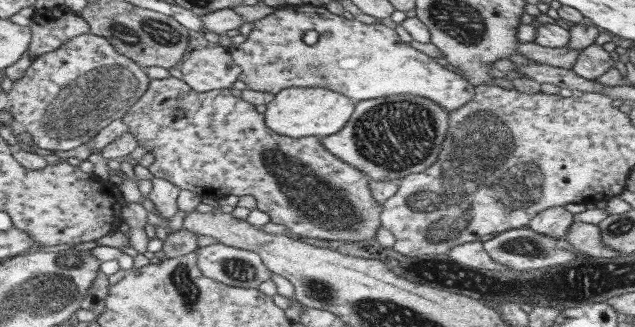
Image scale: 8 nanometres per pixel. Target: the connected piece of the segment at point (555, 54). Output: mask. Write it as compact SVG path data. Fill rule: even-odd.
M520 42L517 53L541 64L551 67L571 69L581 55L581 50L563 46L560 48L543 47L535 42Z

